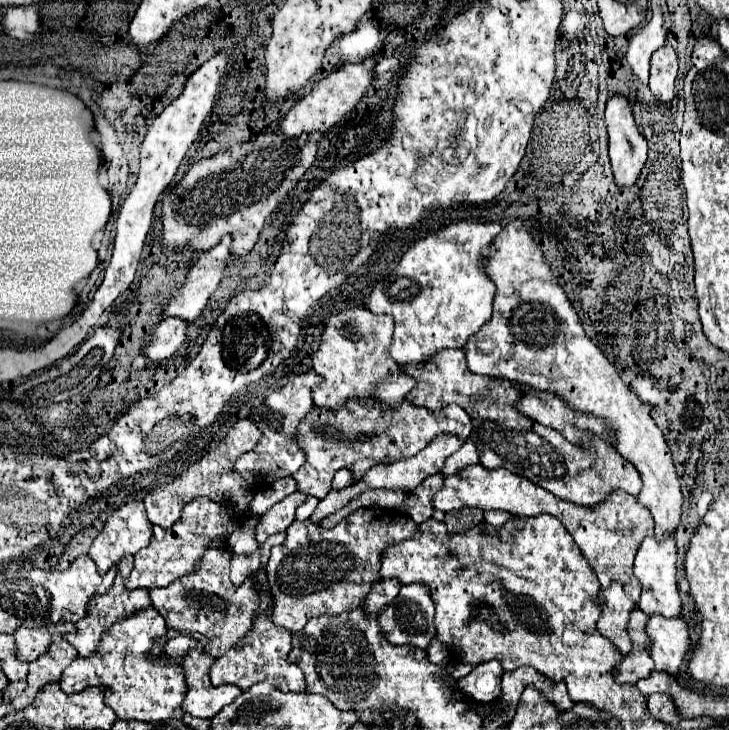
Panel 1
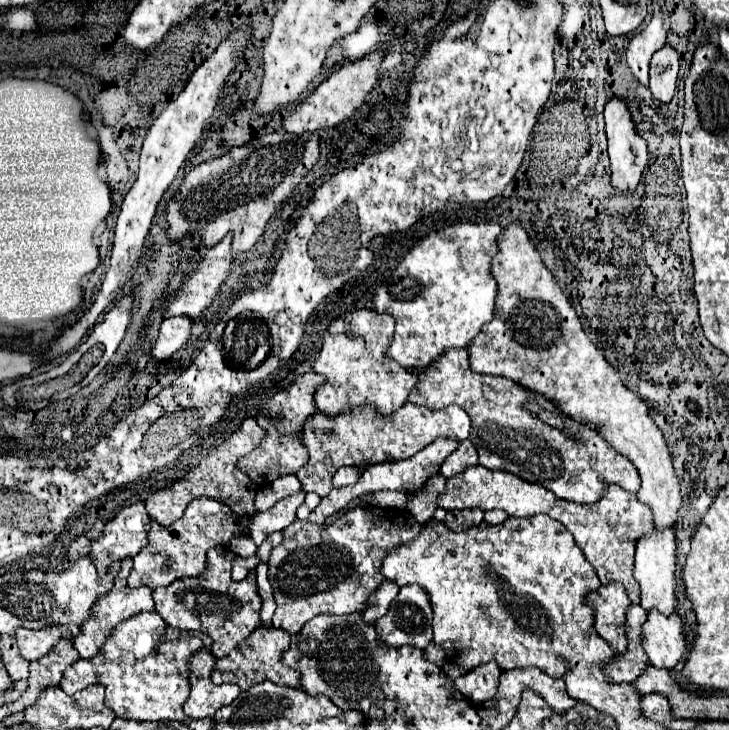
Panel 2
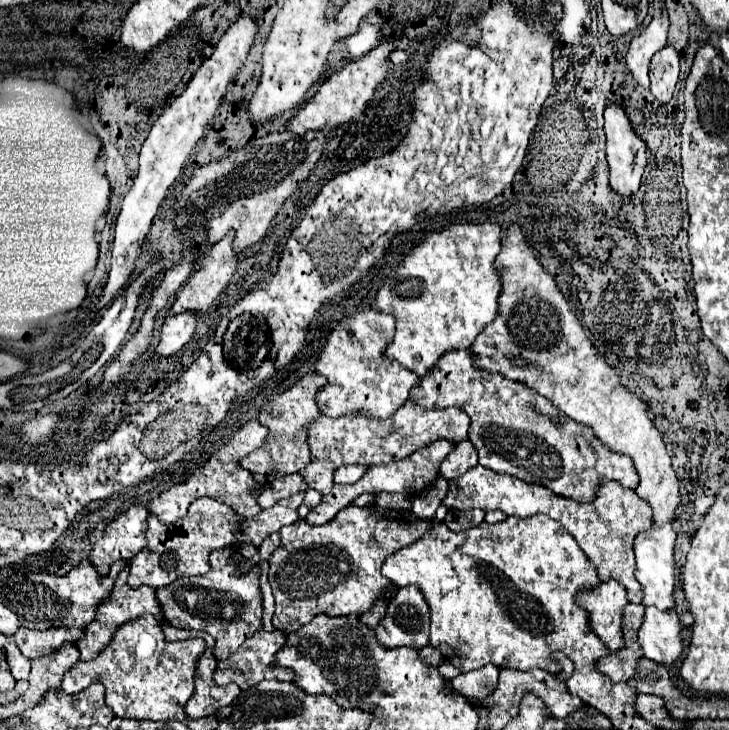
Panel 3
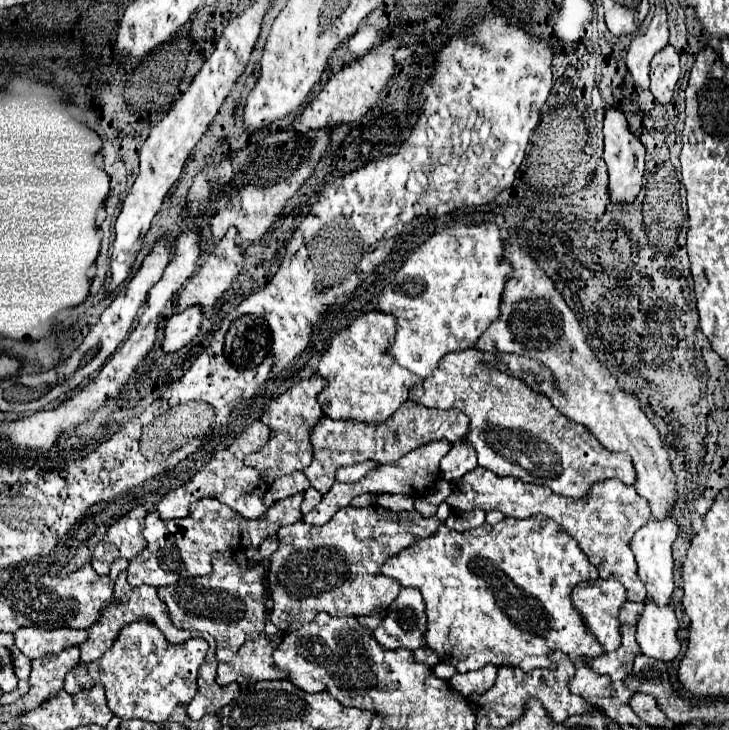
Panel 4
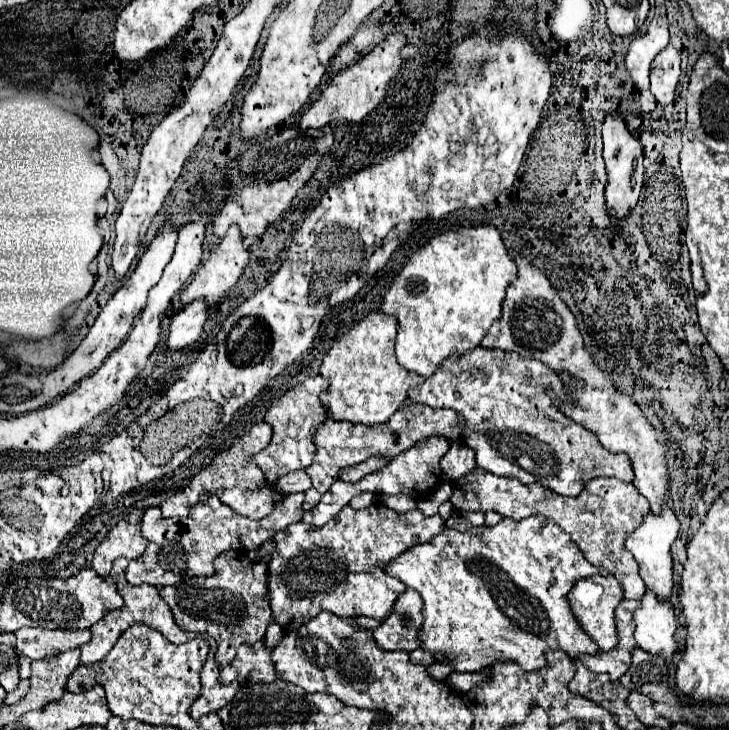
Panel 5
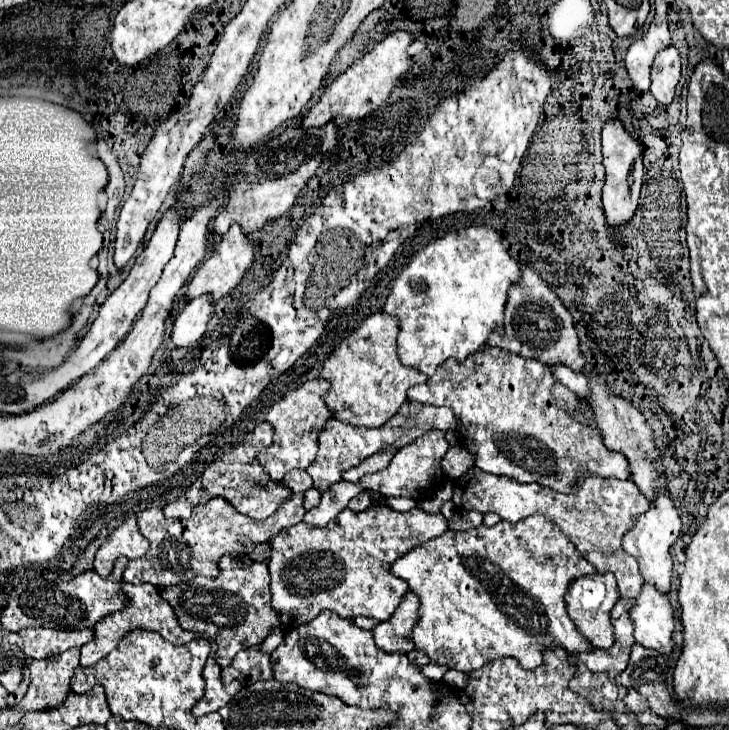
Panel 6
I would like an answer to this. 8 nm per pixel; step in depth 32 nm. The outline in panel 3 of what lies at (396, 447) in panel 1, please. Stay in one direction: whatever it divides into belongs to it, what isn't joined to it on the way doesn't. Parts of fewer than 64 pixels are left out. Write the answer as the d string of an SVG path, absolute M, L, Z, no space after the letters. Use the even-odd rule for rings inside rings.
M410 400L402 408L398 408L388 420L366 418L362 414L358 416L348 414L340 418L320 414L306 428L308 430L306 442L310 446L310 464L302 468L298 474L304 478L308 488L326 496L330 492L332 476L336 468L340 468L342 464L390 464L394 460L402 460L414 454L416 450L432 444L438 438L446 438L458 444L468 438L468 428L470 418L458 406L450 406L444 410L428 410Z

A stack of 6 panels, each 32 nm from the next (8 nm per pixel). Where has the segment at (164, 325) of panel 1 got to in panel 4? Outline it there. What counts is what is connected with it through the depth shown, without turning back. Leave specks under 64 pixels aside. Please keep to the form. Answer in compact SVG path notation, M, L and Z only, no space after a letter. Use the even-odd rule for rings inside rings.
M186 308L180 314L174 314L166 320L164 328L164 340L162 340L162 352L178 352L186 344L190 344L202 322L202 310L198 308Z

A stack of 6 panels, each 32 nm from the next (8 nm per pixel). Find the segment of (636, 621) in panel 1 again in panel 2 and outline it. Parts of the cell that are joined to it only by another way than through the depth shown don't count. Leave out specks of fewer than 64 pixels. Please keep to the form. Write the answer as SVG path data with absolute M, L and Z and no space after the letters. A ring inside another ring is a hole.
M640 606L628 608L628 620L626 620L626 634L628 634L628 652L618 654L604 672L612 674L614 682L628 682L632 684L638 676L644 674L644 670L652 664L648 654L642 648L642 624L646 622L646 612Z

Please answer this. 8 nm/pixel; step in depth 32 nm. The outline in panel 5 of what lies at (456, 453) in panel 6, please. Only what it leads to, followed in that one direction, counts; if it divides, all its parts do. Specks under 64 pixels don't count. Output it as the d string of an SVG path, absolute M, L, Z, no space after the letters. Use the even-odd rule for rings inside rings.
M460 440L452 442L448 454L442 458L442 472L444 472L444 476L450 478L450 480L456 480L456 478L468 474L474 468L476 468L474 452L466 444L462 444Z

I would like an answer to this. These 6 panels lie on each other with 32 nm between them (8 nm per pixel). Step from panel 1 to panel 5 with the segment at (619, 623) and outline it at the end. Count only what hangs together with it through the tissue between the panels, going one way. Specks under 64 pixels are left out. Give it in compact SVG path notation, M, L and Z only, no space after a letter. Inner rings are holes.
M594 576L594 578L588 578L588 580L580 580L574 584L572 592L568 594L568 600L570 600L570 606L572 606L572 612L574 616L578 616L578 622L580 626L584 628L584 632L588 636L592 636L592 640L596 640L596 644L608 652L612 650L616 644L618 644L618 634L616 634L616 620L614 620L614 612L618 608L618 604L622 602L624 598L624 592L622 592L622 586L616 578L612 576Z

